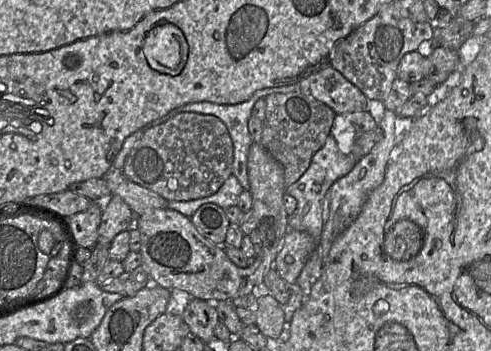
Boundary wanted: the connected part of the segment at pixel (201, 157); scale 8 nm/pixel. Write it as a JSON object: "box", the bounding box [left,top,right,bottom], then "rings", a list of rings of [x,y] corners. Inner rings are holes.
{"box":[122,113,233,201],"rings":[[[179,113],[147,129],[128,154],[122,173],[130,181],[169,201],[215,194],[232,175],[233,144],[225,124],[213,115]]]}

